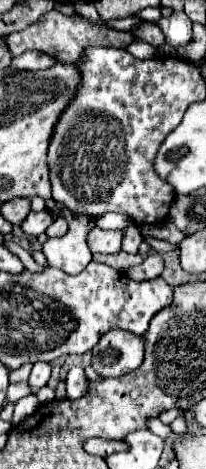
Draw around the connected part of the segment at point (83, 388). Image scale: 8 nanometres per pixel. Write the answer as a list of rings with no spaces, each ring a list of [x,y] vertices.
[[[72,367],[68,371],[66,383],[68,383],[66,393],[70,399],[80,399],[80,397],[84,397],[84,393],[88,393],[88,379],[86,379],[82,367]]]

